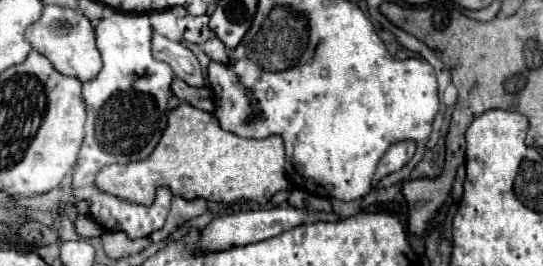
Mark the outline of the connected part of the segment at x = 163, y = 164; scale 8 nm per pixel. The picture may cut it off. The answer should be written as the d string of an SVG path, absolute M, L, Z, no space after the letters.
M183 102L169 112L167 128L147 158L129 164L105 166L97 174L95 186L111 196L141 206L151 206L151 202L155 202L155 190L159 190L159 186L167 186L173 196L181 196L185 200L205 198L223 204L253 200L265 204L275 192L289 188L283 164L285 150L279 136L269 136L265 140L239 138L221 130L209 112Z

